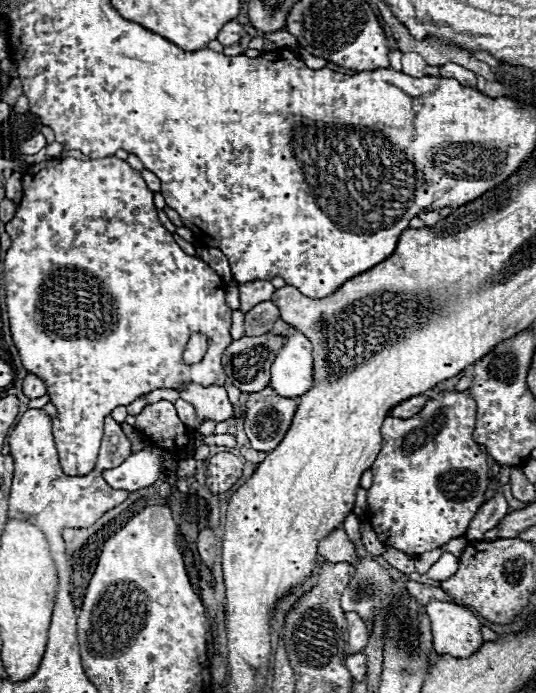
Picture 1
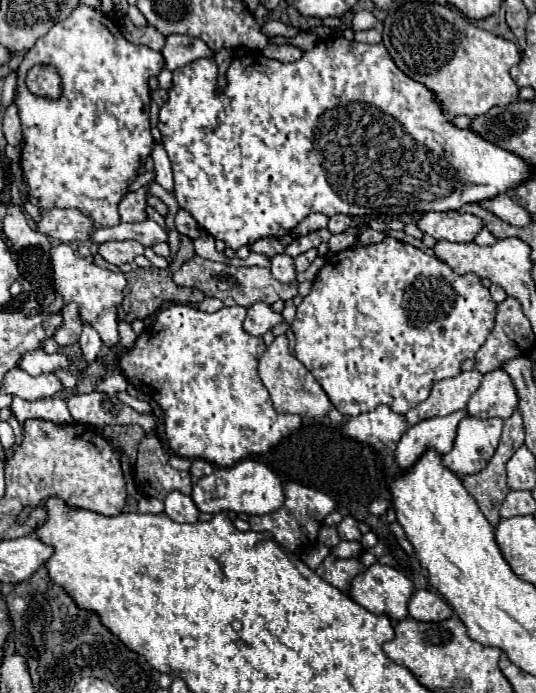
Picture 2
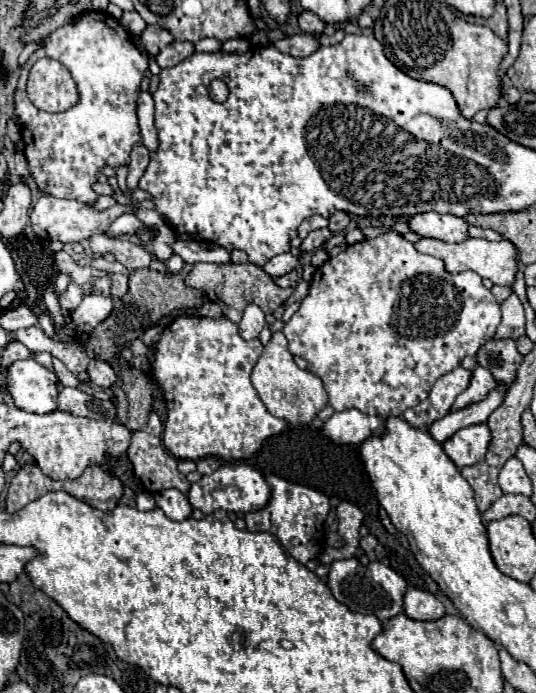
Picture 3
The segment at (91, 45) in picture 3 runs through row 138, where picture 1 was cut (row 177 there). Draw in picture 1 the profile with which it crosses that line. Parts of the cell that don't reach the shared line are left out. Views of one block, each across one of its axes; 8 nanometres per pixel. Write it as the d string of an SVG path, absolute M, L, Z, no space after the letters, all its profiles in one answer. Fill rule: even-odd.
M114 156L98 158L98 160L78 160L78 158L52 158L46 162L32 164L24 178L24 196L18 204L16 216L6 224L6 232L12 238L12 246L6 252L4 258L4 282L6 282L6 306L10 316L10 330L14 344L22 356L22 364L30 374L36 374L42 378L48 386L48 394L52 398L52 404L58 408L60 416L52 420L54 440L60 456L60 464L68 476L82 476L88 474L98 458L98 448L102 440L102 424L104 418L120 404L130 404L134 398L148 394L156 388L178 388L184 382L196 382L202 386L210 384L224 384L226 374L224 366L220 362L220 354L224 352L224 346L230 346L230 316L232 310L226 306L226 290L224 282L218 278L218 274L200 258L188 256L172 238L172 234L158 222L158 210L154 206L154 192L144 186L144 180L138 172L134 172L128 162L122 162ZM192 334L204 334L208 338L208 350L202 358L202 362L194 366L186 366L182 360L182 352L190 340Z

